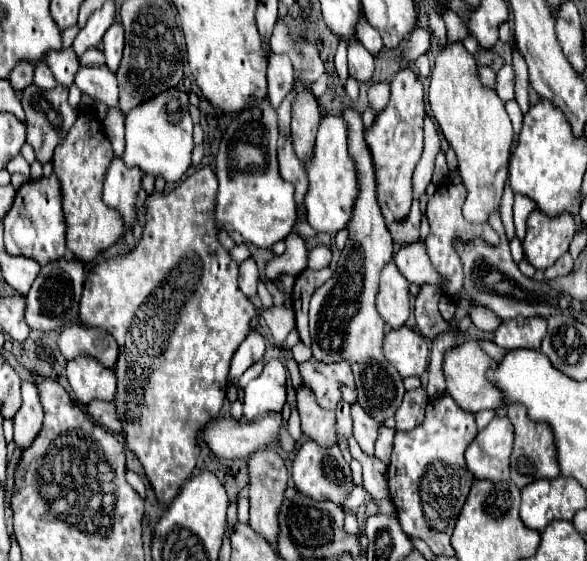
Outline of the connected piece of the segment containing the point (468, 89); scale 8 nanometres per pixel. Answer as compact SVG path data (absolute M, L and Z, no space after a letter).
M461 42L449 44L437 54L429 84L429 106L459 160L459 174L467 188L463 216L473 224L487 224L489 212L499 208L503 194L513 128L501 98L481 84L477 60Z

